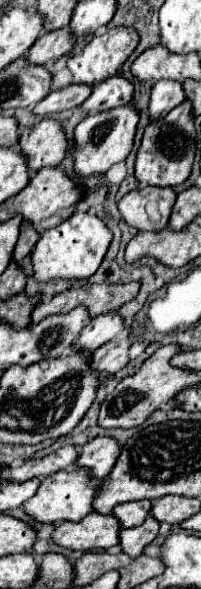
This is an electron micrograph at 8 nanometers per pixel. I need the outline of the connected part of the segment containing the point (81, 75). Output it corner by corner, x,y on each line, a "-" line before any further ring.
113,27
103,35
95,35
79,55
67,61
67,67
73,73
73,83
97,85
115,75
137,45
139,35
129,27

